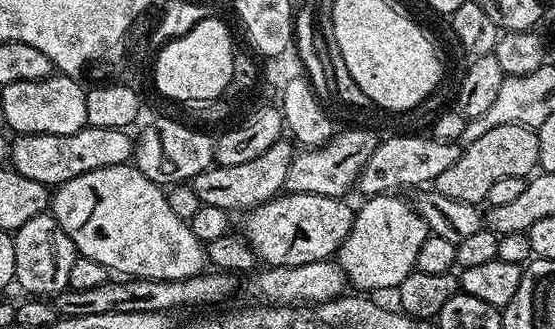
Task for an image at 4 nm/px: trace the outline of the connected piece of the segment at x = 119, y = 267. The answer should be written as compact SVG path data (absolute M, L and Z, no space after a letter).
M134 164L99 167L97 171L85 171L85 175L77 175L77 179L69 179L54 186L49 197L49 212L57 219L61 231L73 239L78 256L93 259L93 263L101 263L112 274L127 279L140 277L176 281L189 279L208 268L204 242L198 241L190 224L182 221L169 208L166 192L151 182L140 169L136 169Z

